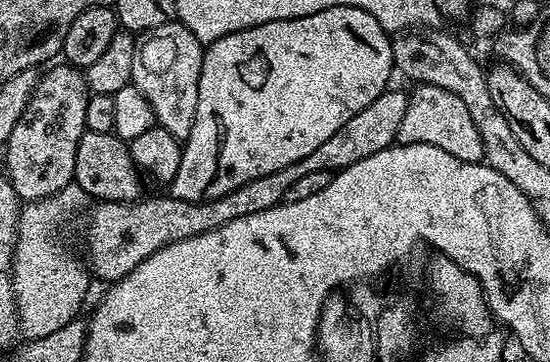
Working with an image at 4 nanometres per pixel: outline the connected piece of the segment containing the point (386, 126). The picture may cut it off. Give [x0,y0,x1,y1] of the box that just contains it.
[86,86,408,282]

